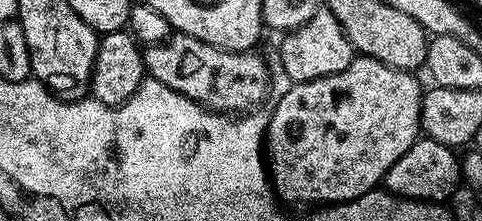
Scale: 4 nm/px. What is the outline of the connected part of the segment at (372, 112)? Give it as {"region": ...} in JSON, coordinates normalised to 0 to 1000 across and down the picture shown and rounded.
{"region":[[[741,253],[734,258],[728,290],[720,290],[720,308],[712,308],[712,326],[695,326],[687,344],[670,344],[643,371],[618,371],[602,385],[600,412],[573,448],[575,466],[568,471],[566,498],[562,493],[558,516],[558,575],[550,588],[548,674],[554,683],[554,765],[566,833],[568,882],[585,919],[658,914],[649,923],[697,923],[701,914],[726,914],[766,873],[768,860],[788,846],[801,778],[811,760],[811,742],[820,742],[820,724],[828,724],[828,706],[836,706],[836,688],[844,688],[844,670],[853,670],[853,652],[865,638],[873,606],[878,389],[865,376],[865,344],[863,330],[844,317],[811,308],[776,262]]]}

